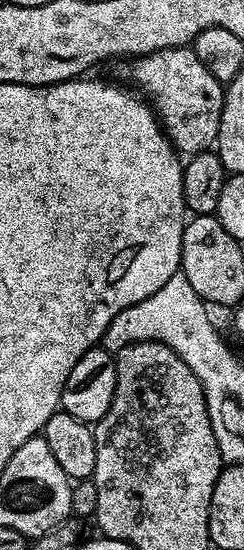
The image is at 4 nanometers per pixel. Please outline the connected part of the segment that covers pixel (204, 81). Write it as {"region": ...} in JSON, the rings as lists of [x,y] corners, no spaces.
{"region":[[[193,46],[142,53],[130,67],[130,79],[154,108],[158,122],[175,151],[189,157],[201,155],[215,146],[222,116],[224,85],[204,69],[204,61],[200,61]]]}

